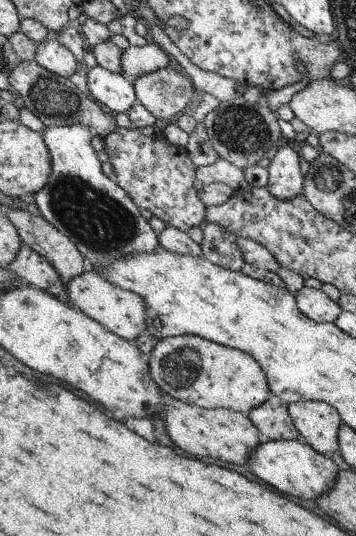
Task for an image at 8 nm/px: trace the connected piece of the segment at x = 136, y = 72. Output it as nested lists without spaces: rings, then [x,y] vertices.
[[[153,41],[139,47],[130,45],[123,50],[121,58],[121,67],[131,80],[154,72],[156,69],[167,67],[168,63],[167,53]]]

